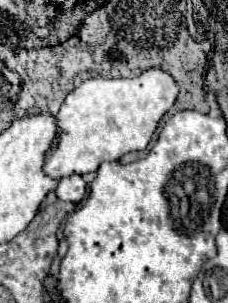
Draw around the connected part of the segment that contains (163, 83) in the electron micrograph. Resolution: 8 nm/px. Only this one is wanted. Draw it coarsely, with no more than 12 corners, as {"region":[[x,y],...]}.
{"region":[[160,67],[82,81],[46,175],[144,151],[178,83]]}

